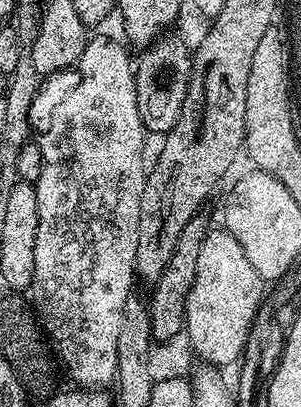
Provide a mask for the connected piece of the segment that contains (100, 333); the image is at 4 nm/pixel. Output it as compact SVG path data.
M97 33L85 42L84 51L80 55L78 64L80 80L65 93L64 99L57 101L56 108L52 111L52 120L49 121L44 136L39 136L38 139L42 149L42 177L38 177L38 181L34 185L38 197L38 237L34 241L34 277L30 288L30 303L55 358L59 360L62 367L62 362L64 362L69 377L76 382L73 384L80 389L104 389L115 380L116 366L118 365L118 333L122 333L122 309L126 309L126 301L133 294L132 279L134 280L136 275L138 217L140 216L146 178L146 163L144 167L146 130L139 113L138 97L136 96L134 59L128 56L127 49L129 50L121 40L108 38Z

